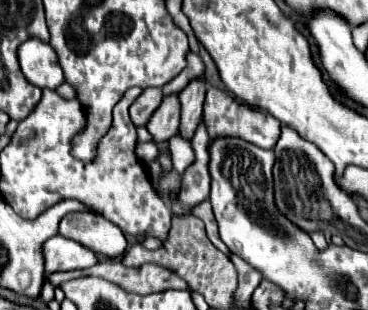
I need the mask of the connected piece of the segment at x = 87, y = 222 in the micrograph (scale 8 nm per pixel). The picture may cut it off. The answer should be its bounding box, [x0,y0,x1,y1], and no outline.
[59,213,127,257]

